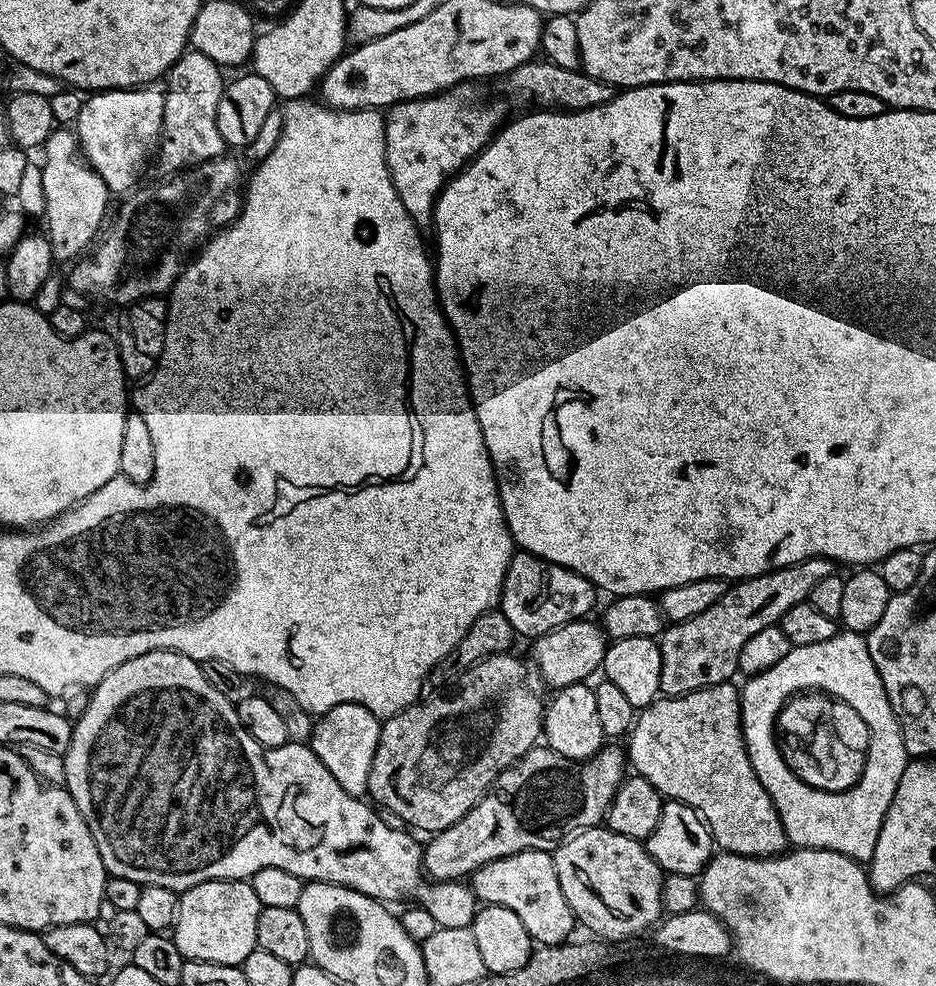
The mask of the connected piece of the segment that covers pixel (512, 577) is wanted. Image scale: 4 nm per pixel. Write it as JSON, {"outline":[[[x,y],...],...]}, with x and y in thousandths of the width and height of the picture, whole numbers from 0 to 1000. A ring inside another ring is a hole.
{"outline":[[[556,558],[548,563],[541,578],[532,619],[541,631],[545,631],[552,646],[572,647],[588,639],[596,639],[596,635],[625,628],[637,613],[637,604],[639,598],[629,588],[622,586],[622,582]]]}

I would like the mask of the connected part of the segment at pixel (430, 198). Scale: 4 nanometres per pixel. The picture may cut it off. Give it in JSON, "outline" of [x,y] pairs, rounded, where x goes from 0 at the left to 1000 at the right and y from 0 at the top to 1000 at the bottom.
{"outline":[[[488,87],[453,101],[432,101],[413,111],[410,119],[412,168],[429,201],[429,209],[441,219],[463,214],[471,191],[510,158],[535,129],[534,110],[520,105],[504,87]]]}

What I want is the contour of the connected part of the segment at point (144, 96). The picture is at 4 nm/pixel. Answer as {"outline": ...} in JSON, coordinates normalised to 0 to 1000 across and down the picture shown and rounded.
{"outline":[[[167,87],[140,90],[115,90],[97,94],[89,103],[79,133],[87,157],[110,181],[116,196],[125,199],[142,194],[160,155],[170,147],[173,116],[176,115],[174,92]]]}

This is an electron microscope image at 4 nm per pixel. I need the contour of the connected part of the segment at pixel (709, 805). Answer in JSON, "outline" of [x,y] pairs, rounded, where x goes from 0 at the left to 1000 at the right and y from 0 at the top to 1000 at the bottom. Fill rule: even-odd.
{"outline":[[[782,692],[760,694],[756,698],[747,698],[729,706],[702,709],[691,718],[683,719],[669,751],[669,767],[674,778],[675,775],[679,778],[676,779],[678,786],[696,793],[705,802],[706,808],[725,811],[752,829],[766,861],[790,868],[832,868],[843,859],[842,847],[838,845],[832,831],[825,826],[808,828],[809,800],[802,794],[799,796],[795,791],[786,791],[786,787],[795,783],[793,776],[778,775],[774,779],[774,746],[769,738],[786,740],[792,737],[791,698],[784,695]]]}

